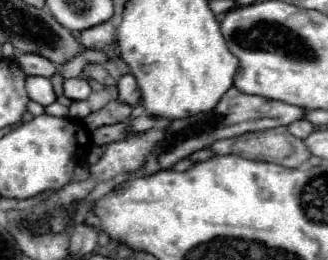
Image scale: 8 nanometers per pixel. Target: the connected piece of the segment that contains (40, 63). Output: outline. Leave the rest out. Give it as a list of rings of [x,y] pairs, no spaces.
[[[21,54],[17,58],[21,70],[29,76],[45,76],[51,78],[57,72],[57,66],[53,62],[47,62],[47,58],[39,58],[37,54]]]

